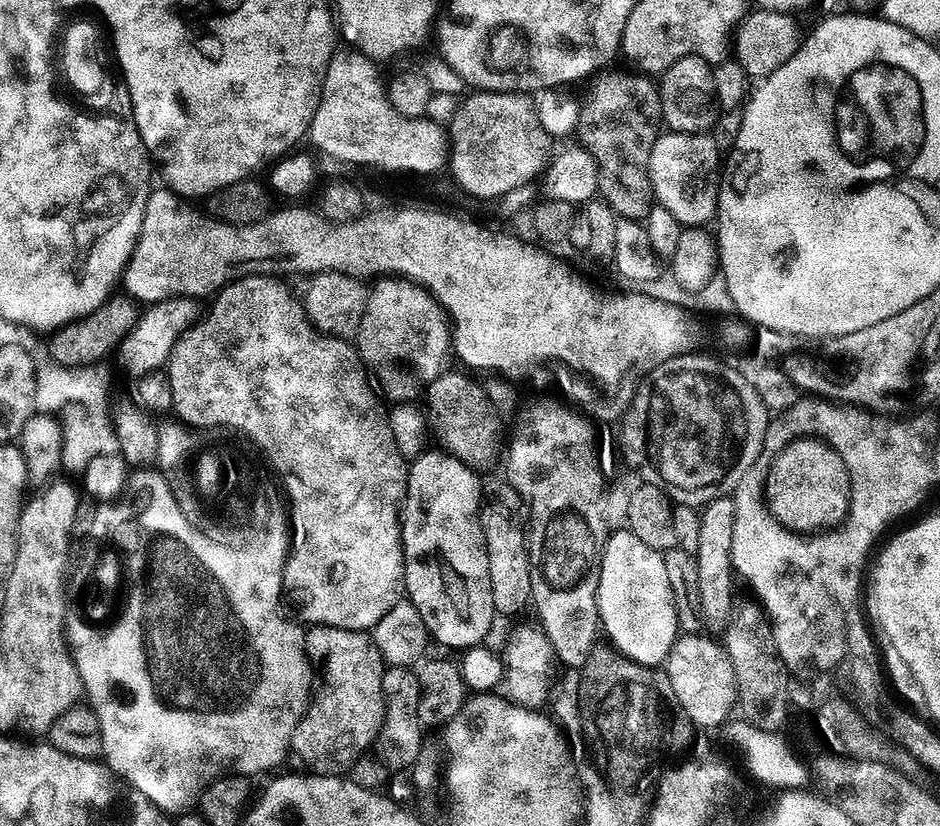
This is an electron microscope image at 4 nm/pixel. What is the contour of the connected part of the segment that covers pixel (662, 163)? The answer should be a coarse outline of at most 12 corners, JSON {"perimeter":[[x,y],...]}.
{"perimeter":[[665,131],[650,150],[655,203],[681,226],[716,215],[722,152]]}

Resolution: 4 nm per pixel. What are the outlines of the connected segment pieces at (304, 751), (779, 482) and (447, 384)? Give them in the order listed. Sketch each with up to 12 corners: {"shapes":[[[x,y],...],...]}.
{"shapes":[[[313,624],[318,687],[291,751],[339,776],[384,721],[386,665],[367,631]],[[824,441],[773,460],[769,508],[792,531],[839,525],[848,469]],[[445,370],[426,389],[434,440],[477,474],[502,460],[501,413]]]}

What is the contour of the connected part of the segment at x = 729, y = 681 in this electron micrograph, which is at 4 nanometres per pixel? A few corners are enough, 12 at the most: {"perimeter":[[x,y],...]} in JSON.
{"perimeter":[[708,634],[677,635],[674,698],[700,730],[738,704],[734,666]]}

